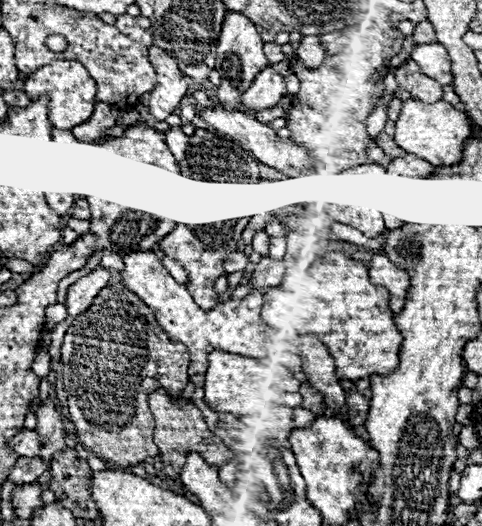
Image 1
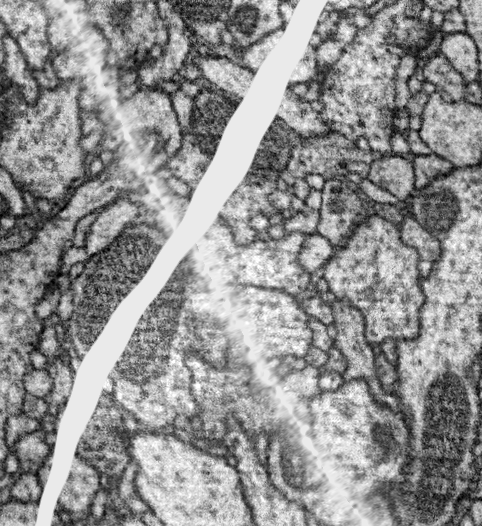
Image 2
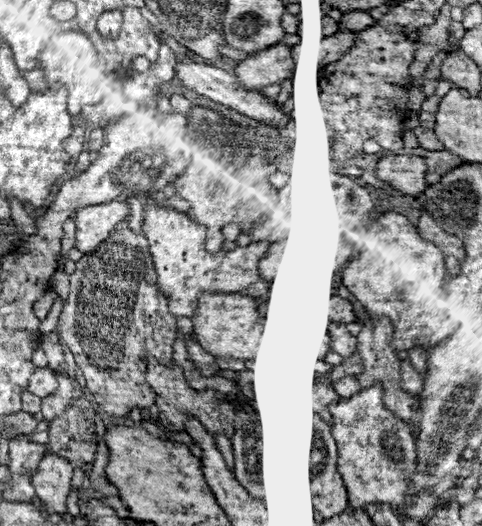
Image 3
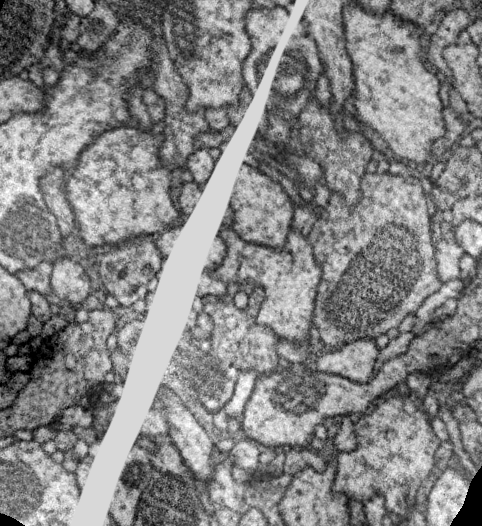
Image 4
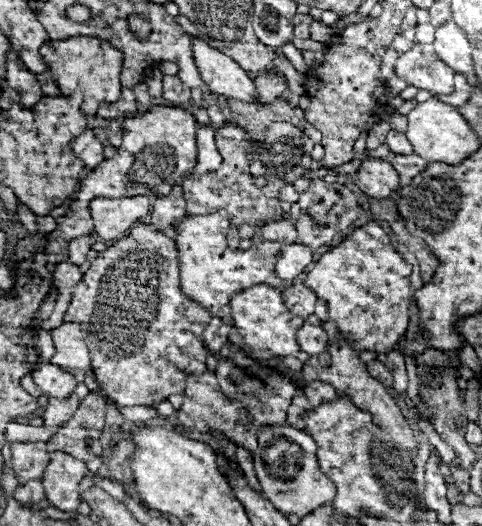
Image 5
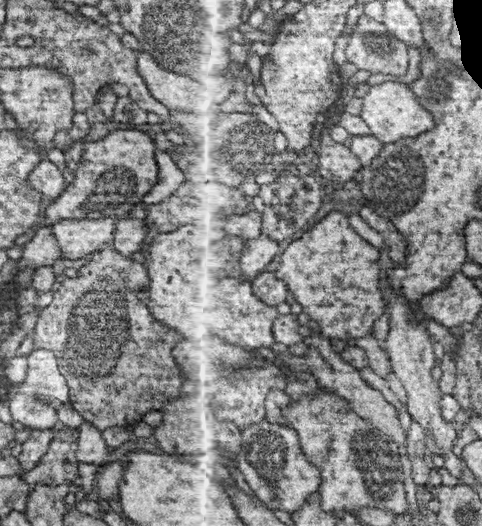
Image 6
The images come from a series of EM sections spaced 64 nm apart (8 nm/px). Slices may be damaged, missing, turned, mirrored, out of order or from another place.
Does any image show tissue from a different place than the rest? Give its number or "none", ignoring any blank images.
none

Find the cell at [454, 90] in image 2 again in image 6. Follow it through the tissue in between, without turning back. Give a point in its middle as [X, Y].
[371, 48]

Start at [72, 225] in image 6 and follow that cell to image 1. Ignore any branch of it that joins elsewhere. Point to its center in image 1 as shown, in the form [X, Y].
[81, 294]

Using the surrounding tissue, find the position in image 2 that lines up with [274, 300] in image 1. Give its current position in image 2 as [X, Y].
[312, 242]

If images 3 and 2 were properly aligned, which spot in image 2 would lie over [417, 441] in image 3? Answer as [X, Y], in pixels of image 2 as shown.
[419, 438]

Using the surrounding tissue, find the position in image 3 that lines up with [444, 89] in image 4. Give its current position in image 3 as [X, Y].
[129, 508]

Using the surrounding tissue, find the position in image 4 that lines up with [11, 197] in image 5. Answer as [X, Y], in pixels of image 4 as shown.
[435, 418]

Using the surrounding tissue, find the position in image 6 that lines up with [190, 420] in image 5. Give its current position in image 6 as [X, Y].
[168, 439]

